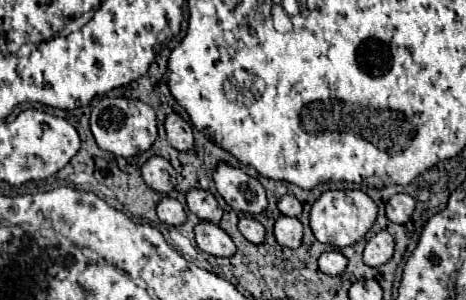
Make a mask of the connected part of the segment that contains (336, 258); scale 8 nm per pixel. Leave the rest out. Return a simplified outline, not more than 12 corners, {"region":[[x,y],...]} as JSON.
{"region":[[339,250],[323,252],[319,268],[337,276],[347,268]]}

